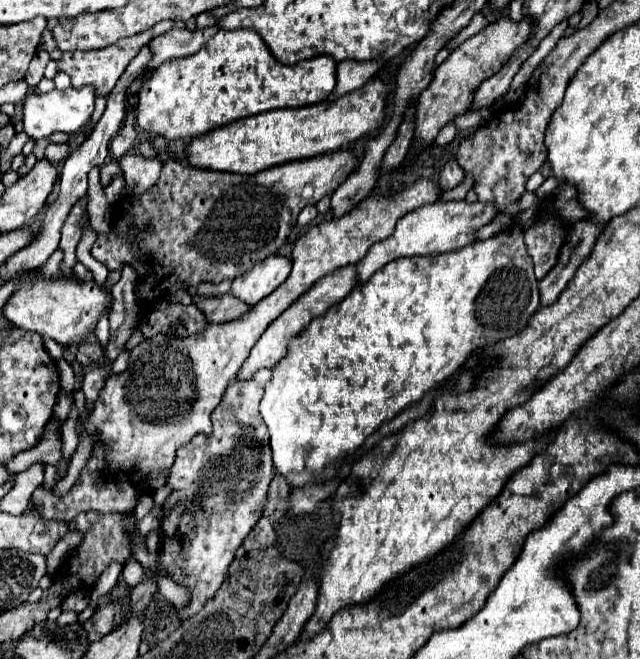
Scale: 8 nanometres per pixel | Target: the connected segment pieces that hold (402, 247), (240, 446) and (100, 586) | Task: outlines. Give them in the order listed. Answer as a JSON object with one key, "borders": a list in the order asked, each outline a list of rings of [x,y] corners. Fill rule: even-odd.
{"borders":[[[[434,202],[434,204],[424,204],[418,210],[412,210],[404,214],[392,236],[376,242],[364,260],[358,262],[358,278],[360,282],[366,282],[374,272],[378,272],[384,264],[402,258],[402,256],[426,256],[426,254],[442,254],[442,252],[452,252],[460,250],[476,240],[476,232],[490,224],[496,218],[498,210],[490,204],[482,202]]],[[[260,368],[248,380],[234,378],[212,414],[214,432],[210,436],[196,434],[176,452],[174,466],[170,468],[168,484],[174,492],[164,504],[160,566],[174,582],[192,590],[190,606],[178,612],[180,620],[196,614],[216,594],[238,546],[242,546],[264,512],[274,466],[268,430],[258,404],[270,376],[270,368]],[[218,484],[222,484],[222,492],[218,492]]],[[[115,561],[110,563],[98,579],[94,590],[92,590],[90,594],[90,604],[96,604],[97,606],[101,596],[107,594],[114,586],[117,585],[122,569],[122,564]]]]}

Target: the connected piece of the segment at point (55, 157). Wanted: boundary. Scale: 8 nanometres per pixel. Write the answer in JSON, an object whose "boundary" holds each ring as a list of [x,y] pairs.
{"boundary":[[[50,142],[46,146],[46,150],[44,150],[44,158],[50,160],[52,164],[62,162],[66,156],[68,156],[68,144],[54,144],[54,142]]]}

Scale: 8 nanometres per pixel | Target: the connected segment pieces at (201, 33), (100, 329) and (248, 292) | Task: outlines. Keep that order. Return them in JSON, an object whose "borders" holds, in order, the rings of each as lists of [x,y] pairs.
{"borders":[[[[174,24],[174,28],[170,32],[154,38],[150,42],[152,66],[148,66],[146,72],[156,70],[166,60],[176,60],[176,58],[184,58],[188,54],[196,54],[196,50],[200,50],[202,44],[208,42],[216,32],[218,32],[216,26],[190,32],[182,24]]],[[[104,314],[104,318],[100,318],[100,324],[96,326],[94,334],[96,334],[96,338],[98,338],[98,342],[100,342],[102,350],[106,350],[106,344],[108,344],[108,336],[110,336],[110,324],[108,324],[108,314]]],[[[268,256],[264,262],[232,280],[232,294],[248,306],[254,306],[264,296],[274,292],[290,274],[292,262],[286,256]]]]}

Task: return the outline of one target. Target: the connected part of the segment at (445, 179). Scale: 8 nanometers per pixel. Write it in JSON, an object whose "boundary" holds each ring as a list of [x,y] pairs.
{"boundary":[[[448,160],[448,162],[440,168],[440,174],[438,174],[438,184],[440,184],[444,190],[456,188],[462,180],[464,180],[464,170],[458,166],[458,162]]]}

